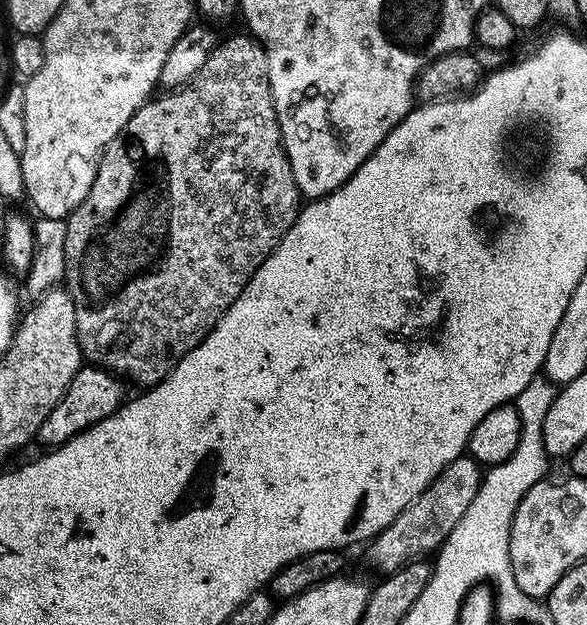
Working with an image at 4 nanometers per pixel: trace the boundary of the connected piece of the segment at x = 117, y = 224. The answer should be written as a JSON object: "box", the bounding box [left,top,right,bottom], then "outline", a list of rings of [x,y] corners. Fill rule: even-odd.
{"box":[65,34,301,389],"outline":[[[242,34],[231,35],[224,43],[223,40],[216,42],[205,65],[201,65],[201,69],[188,83],[168,90],[160,99],[148,99],[137,109],[137,113],[133,113],[133,117],[129,117],[129,125],[125,125],[125,129],[121,129],[121,133],[117,133],[117,137],[113,137],[113,141],[109,141],[109,145],[103,149],[97,177],[93,177],[93,185],[85,201],[81,201],[81,205],[77,205],[77,209],[65,220],[65,289],[71,294],[73,301],[79,348],[83,351],[84,360],[96,367],[104,367],[128,384],[140,383],[140,388],[143,389],[158,385],[174,369],[177,361],[210,333],[215,322],[227,312],[229,305],[237,301],[245,285],[249,285],[253,273],[261,269],[261,265],[271,256],[273,249],[277,249],[285,233],[289,233],[301,210],[301,196],[293,181],[289,157],[283,148],[273,93],[267,80],[267,54],[254,35]]]}

